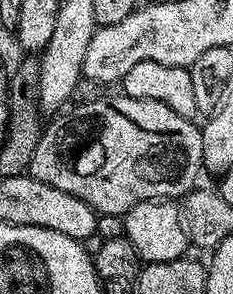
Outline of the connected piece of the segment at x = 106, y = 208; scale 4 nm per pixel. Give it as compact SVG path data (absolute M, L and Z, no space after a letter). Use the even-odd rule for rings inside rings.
M116 96L110 101L85 101L70 113L65 111L54 116L54 121L42 128L39 147L35 147L35 155L31 155L28 176L51 183L51 187L59 187L59 191L67 191L67 195L79 195L79 199L98 214L124 215L141 201L184 197L198 184L197 176L203 173L203 139L198 122L171 111L171 107L158 101Z

